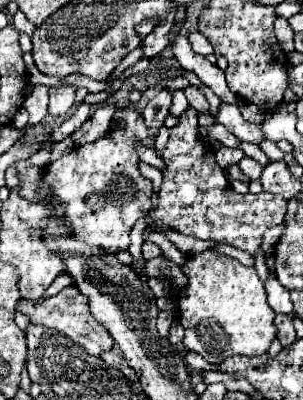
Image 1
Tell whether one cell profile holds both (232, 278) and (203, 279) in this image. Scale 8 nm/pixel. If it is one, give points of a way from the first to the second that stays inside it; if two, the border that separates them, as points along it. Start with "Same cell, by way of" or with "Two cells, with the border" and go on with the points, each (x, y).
Same cell, by way of (219, 282)

